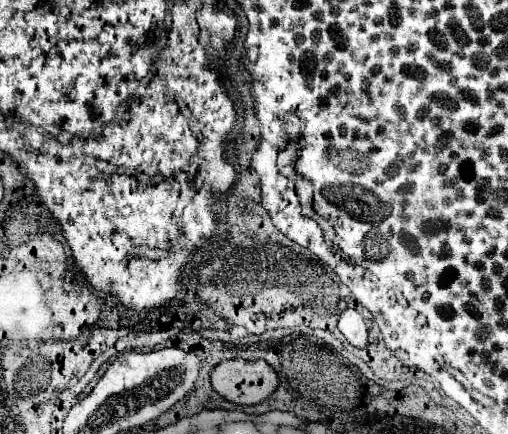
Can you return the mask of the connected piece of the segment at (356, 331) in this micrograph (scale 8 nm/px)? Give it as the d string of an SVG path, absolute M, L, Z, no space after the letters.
M346 309L338 319L338 327L350 345L358 349L364 349L368 345L368 329L362 315L356 309Z

